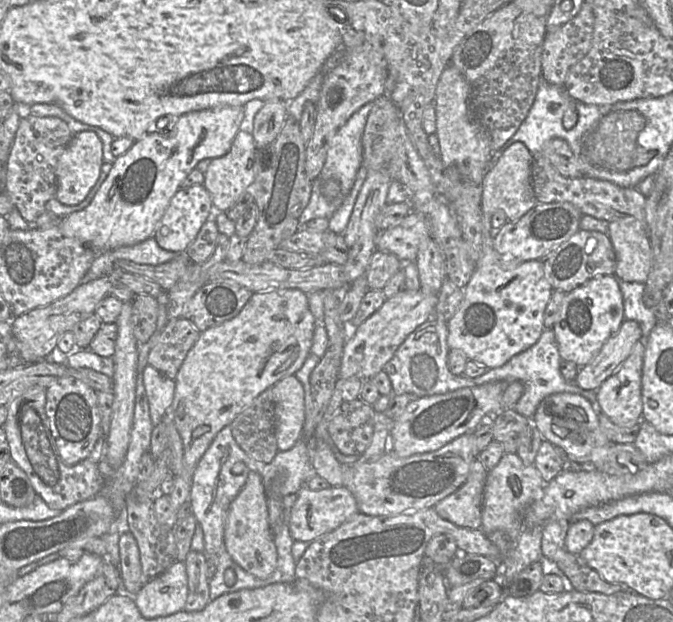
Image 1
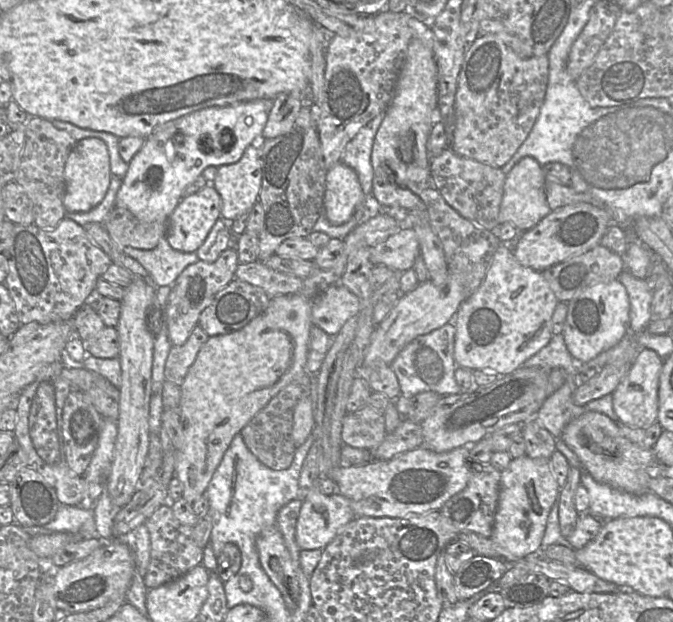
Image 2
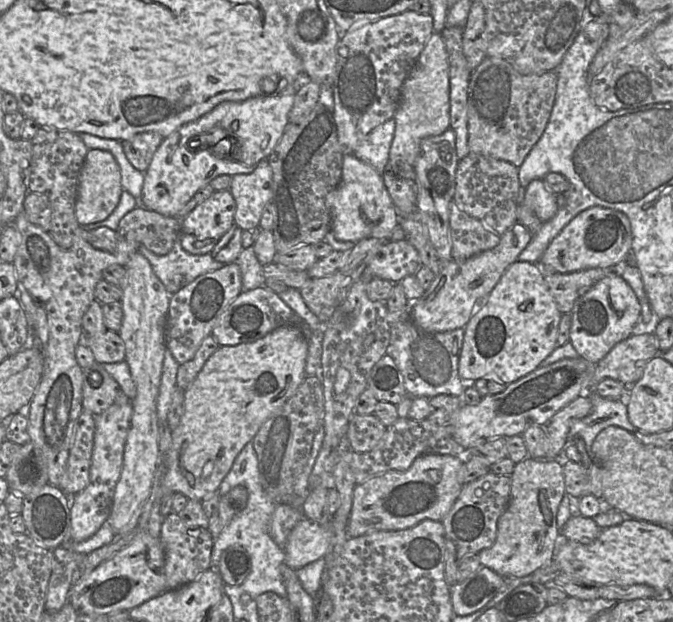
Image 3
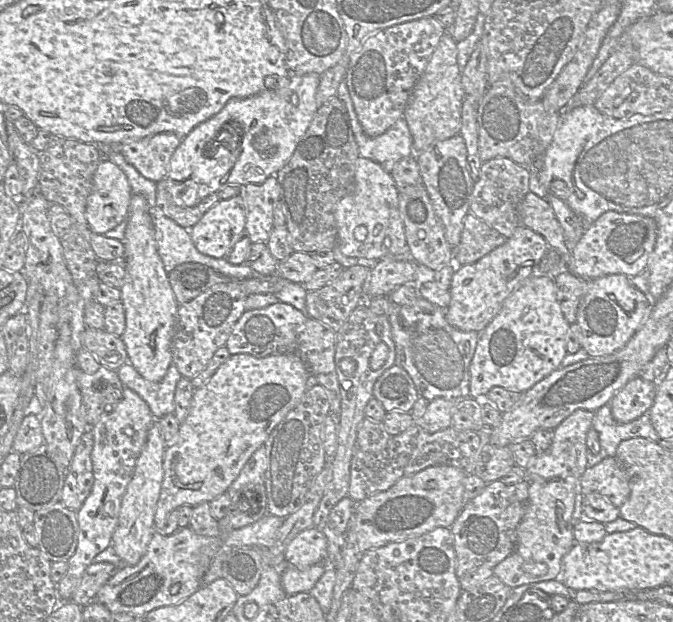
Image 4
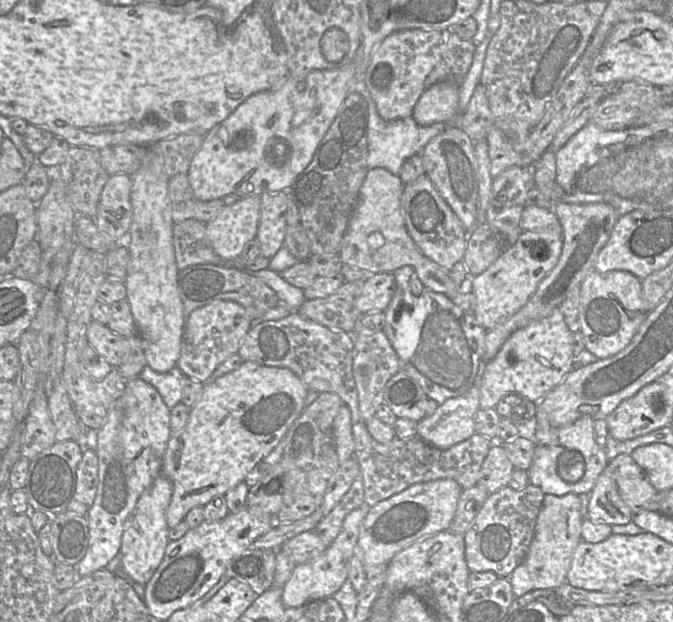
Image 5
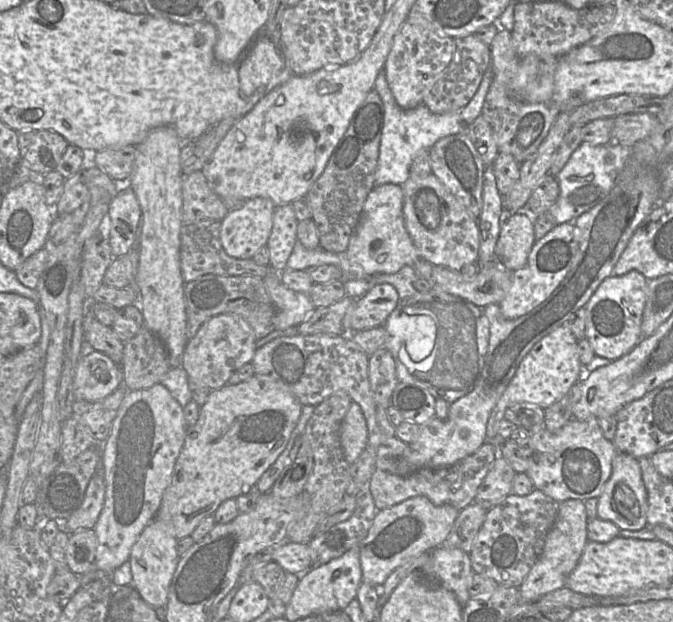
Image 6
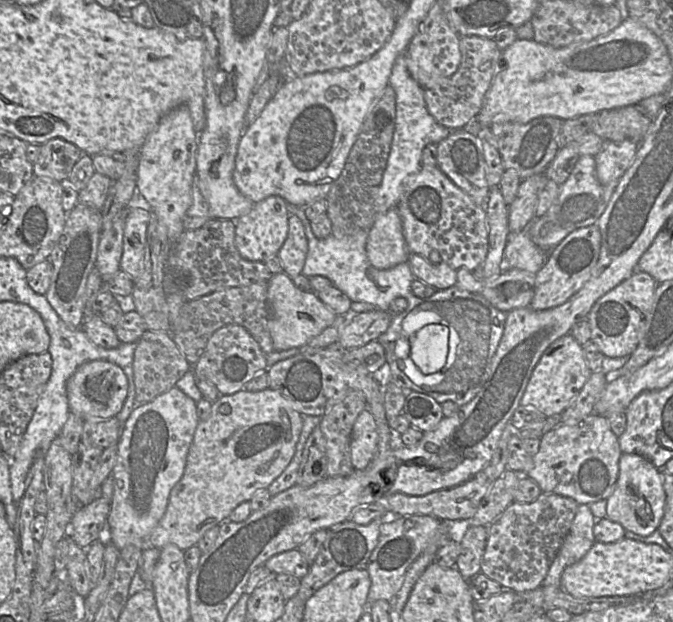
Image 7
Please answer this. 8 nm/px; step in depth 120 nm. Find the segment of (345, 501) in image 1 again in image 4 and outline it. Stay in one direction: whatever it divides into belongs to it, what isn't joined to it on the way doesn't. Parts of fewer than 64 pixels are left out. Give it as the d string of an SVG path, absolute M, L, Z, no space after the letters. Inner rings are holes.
M317 527L299 532L287 545L285 559L287 564L297 568L307 568L327 560L327 538Z

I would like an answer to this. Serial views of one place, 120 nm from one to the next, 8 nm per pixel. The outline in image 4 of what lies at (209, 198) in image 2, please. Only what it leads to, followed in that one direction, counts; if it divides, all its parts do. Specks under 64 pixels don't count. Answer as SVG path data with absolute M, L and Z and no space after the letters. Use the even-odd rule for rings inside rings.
M239 195L221 199L189 229L191 240L202 254L225 258L245 231L246 207Z

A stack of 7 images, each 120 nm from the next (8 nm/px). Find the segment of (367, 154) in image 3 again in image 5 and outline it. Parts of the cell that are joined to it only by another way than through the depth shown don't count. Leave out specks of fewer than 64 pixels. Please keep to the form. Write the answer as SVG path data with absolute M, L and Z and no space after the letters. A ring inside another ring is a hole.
M363 79L354 84L355 92L361 95L368 107L368 169L381 167L398 176L404 162L411 156L421 154L425 145L435 136L442 134L449 125L436 123L429 126L418 125L412 117L395 121L385 121L377 113L376 106L371 99Z

